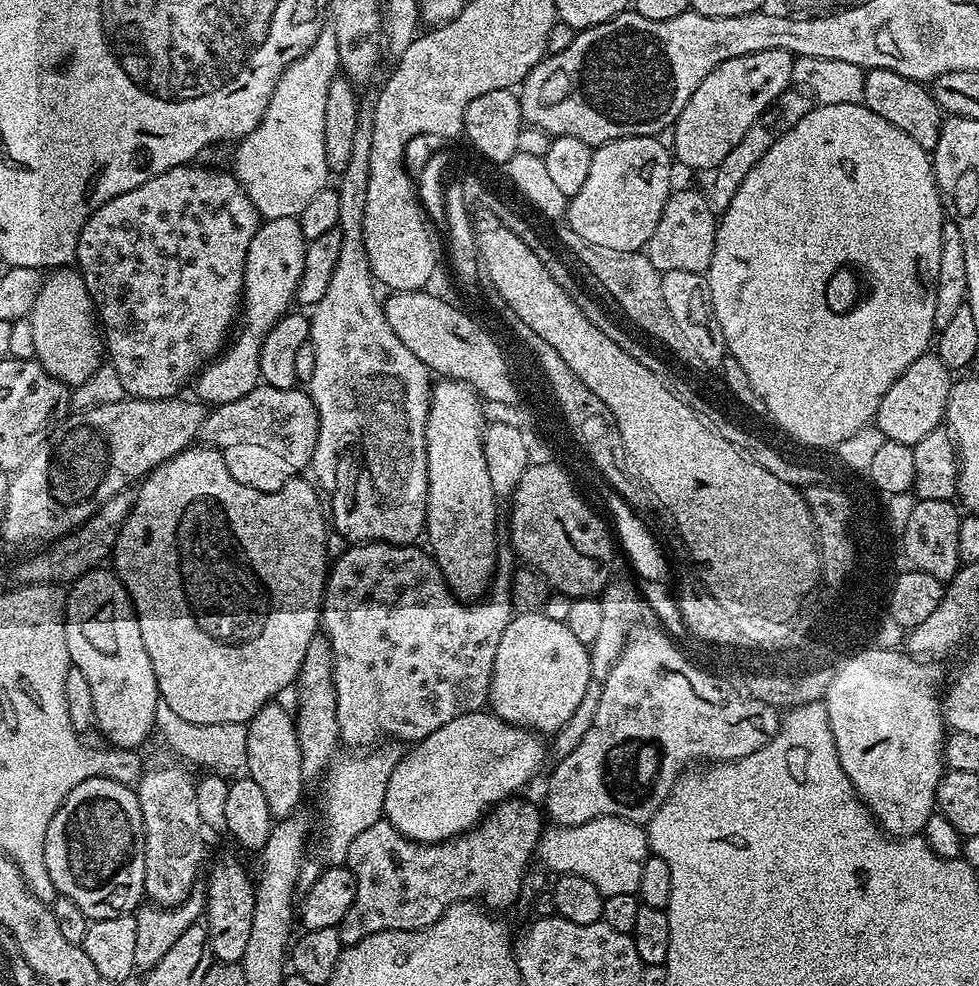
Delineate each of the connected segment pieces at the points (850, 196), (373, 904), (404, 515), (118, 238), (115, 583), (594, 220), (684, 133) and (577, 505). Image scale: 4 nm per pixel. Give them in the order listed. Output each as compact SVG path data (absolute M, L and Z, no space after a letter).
M817 103L758 161L758 166L742 178L738 194L730 198L730 206L719 217L714 242L714 258L707 270L710 298L718 326L722 326L724 347L746 370L754 394L763 397L772 408L775 420L789 428L802 441L811 444L830 444L834 448L875 421L878 406L886 398L886 390L906 374L906 366L925 355L933 343L934 298L938 266L942 262L942 226L946 208L940 188L936 185L936 172L932 168L929 149L918 146L910 134L902 134L898 126L890 126L886 118L878 118L874 110L863 103L854 105L824 105Z
M520 799L503 800L477 827L441 844L419 844L394 830L390 821L383 818L362 830L350 842L346 861L356 879L356 893L346 918L338 925L341 945L358 944L379 932L429 928L452 904L477 898L489 909L511 909L529 871L528 863L537 855L540 838L546 831L541 809Z
M362 114L358 118L358 130L354 134L354 147L350 153L350 162L346 170L338 173L340 180L334 184L334 189L338 194L339 215L338 227L340 237L342 238L342 251L338 254L338 262L334 264L334 274L330 274L330 286L326 286L326 294L311 309L310 323L308 325L308 334L310 342L314 346L314 378L306 385L307 391L312 397L316 407L316 417L320 423L318 430L318 442L314 446L314 458L310 465L310 472L316 475L315 483L321 489L332 488L336 484L336 467L340 464L340 455L348 452L353 448L360 455L360 469L356 472L356 481L352 484L352 505L348 508L342 518L342 524L338 526L338 531L352 544L366 544L375 542L378 544L416 544L417 541L425 535L426 525L428 523L428 463L426 462L426 422L428 421L428 407L432 401L432 390L434 387L433 377L430 375L428 368L419 360L410 354L410 349L390 330L390 322L386 322L386 314L381 297L376 297L376 292L372 289L374 277L372 267L366 254L366 242L364 241L364 223L366 222L366 193L370 187L370 142L372 141L372 117L368 114Z
M183 164L171 168L150 178L150 182L142 182L142 186L134 186L134 190L126 190L126 194L118 194L118 198L110 198L110 202L98 206L98 210L90 214L86 226L82 226L82 234L78 234L74 264L80 277L86 282L86 290L92 299L92 306L102 329L107 359L122 380L125 393L137 400L170 400L179 397L183 393L180 391L183 390L184 383L188 379L189 383L205 364L219 357L242 312L244 263L258 227L256 208L250 202L244 185L231 171L219 172L216 168L196 167Z
M104 566L80 576L68 591L64 605L68 658L73 665L80 667L90 686L90 695L94 698L95 731L100 731L108 739L105 741L109 745L125 750L139 749L139 744L148 735L153 735L156 726L155 707L161 698L158 682L154 678L154 666L150 666L150 654L146 654L146 646L142 643L142 630L138 630L132 600L115 571Z
M631 136L599 145L582 190L569 199L567 227L597 246L632 252L643 249L662 218L666 198L674 191L672 164L669 145L656 136Z
M758 50L758 54L742 54L742 58L730 58L726 62L722 62L722 66L710 70L710 74L706 74L706 78L702 78L698 90L694 90L694 94L690 94L690 102L686 102L682 114L670 129L670 135L672 135L670 148L675 159L679 163L681 160L688 168L715 170L722 162L722 158L726 158L726 154L730 154L730 150L734 150L734 146L738 146L738 142L742 142L746 130L750 130L750 126L754 126L754 122L758 122L760 115L782 93L789 91L790 85L793 83L793 61L794 58L786 50Z
M534 462L522 474L518 486L510 497L512 509L508 512L508 536L510 547L525 565L541 572L546 578L549 589L561 592L570 597L599 597L600 591L609 587L613 579L612 544L614 536L609 525L580 497L578 489L572 485L567 472L554 462Z

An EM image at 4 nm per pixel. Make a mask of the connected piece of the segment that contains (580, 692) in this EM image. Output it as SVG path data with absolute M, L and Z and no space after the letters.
M516 612L498 642L488 704L508 724L517 724L537 734L556 732L576 716L592 684L589 645L578 642L570 626L554 622L539 612Z

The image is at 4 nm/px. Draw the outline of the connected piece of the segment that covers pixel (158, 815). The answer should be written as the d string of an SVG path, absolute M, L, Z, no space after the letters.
M158 764L141 773L136 784L136 797L142 810L144 834L144 892L145 897L157 907L181 904L193 893L192 888L204 856L204 828L198 794L189 776L178 766Z

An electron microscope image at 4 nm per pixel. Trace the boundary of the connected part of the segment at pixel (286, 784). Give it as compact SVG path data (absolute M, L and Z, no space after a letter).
M271 702L262 706L258 714L254 714L254 718L247 723L247 730L247 779L258 782L274 818L291 817L295 813L292 811L299 806L306 787L302 774L302 750L298 746L293 713L287 712L280 702Z

